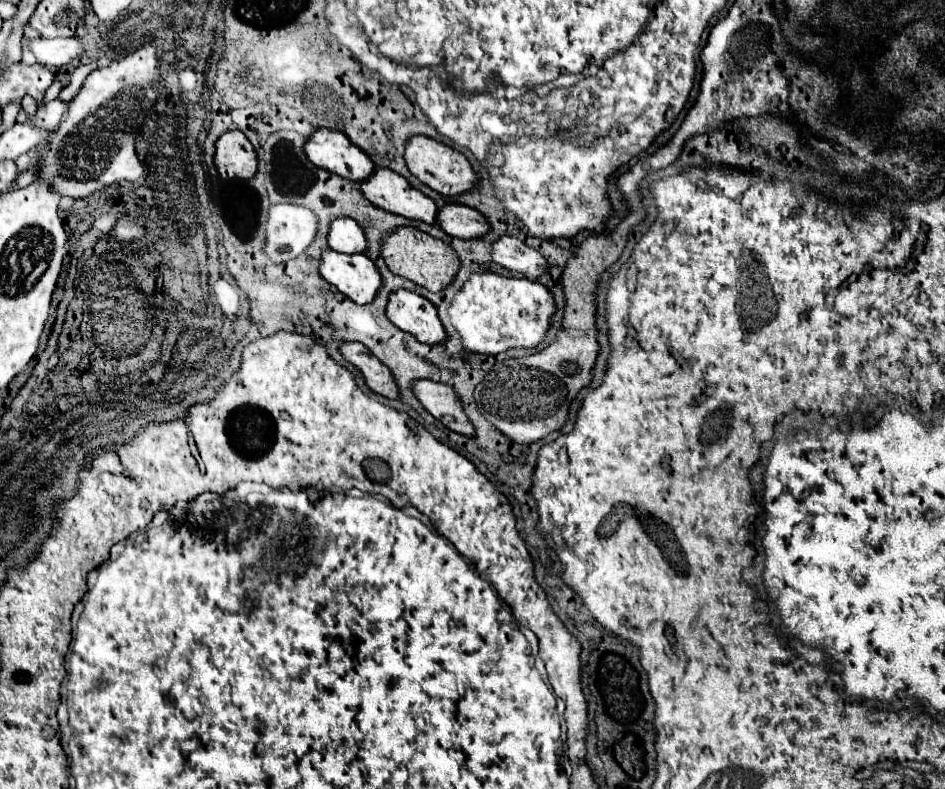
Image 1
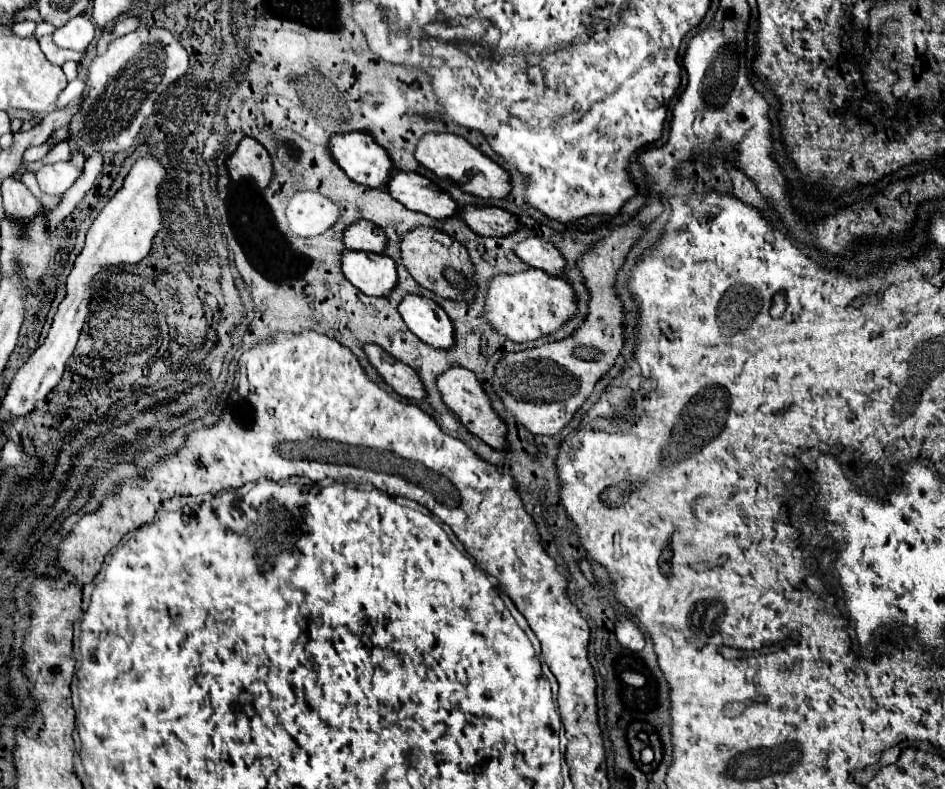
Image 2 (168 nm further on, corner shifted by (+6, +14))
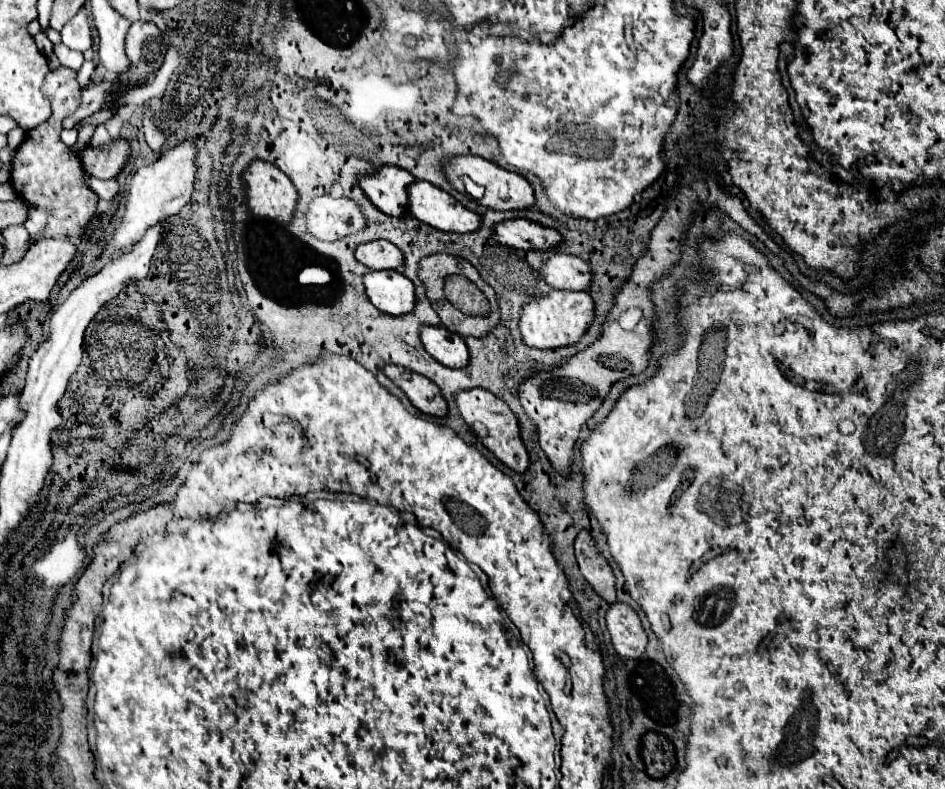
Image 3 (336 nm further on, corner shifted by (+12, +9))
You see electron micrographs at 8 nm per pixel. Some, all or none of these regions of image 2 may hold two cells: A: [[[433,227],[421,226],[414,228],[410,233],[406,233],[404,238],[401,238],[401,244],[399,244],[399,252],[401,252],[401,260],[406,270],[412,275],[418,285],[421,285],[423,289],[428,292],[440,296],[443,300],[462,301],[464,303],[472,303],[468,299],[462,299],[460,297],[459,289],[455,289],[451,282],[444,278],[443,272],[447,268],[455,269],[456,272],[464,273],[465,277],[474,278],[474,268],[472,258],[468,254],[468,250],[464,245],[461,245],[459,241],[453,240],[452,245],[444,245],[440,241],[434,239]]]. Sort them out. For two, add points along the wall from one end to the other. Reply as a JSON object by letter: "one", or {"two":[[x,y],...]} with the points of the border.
{"A":"one"}

